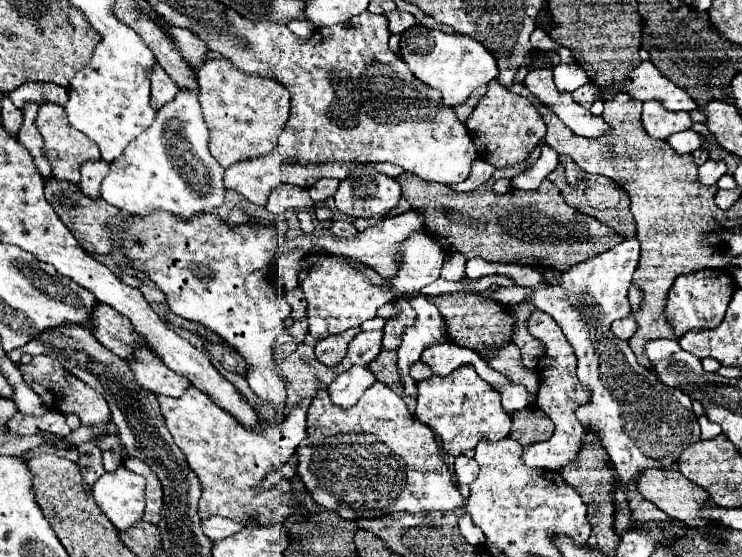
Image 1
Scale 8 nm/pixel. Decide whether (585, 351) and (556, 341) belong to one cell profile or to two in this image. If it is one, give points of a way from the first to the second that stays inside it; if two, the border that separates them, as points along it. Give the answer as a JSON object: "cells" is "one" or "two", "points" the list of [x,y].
{"cells":"two","points":[[537,310],[549,314],[562,329],[577,358],[577,377],[589,391]]}

